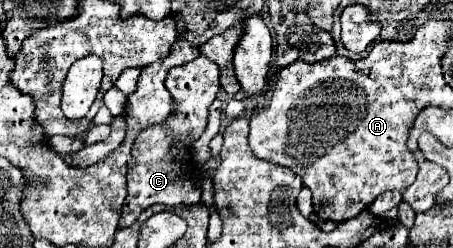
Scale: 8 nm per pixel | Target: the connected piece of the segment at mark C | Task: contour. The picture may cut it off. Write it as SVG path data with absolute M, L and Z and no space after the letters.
M200 56L188 64L172 68L166 76L166 88L174 98L176 110L168 116L166 122L162 122L160 126L148 126L138 134L138 140L134 140L132 158L128 162L128 196L122 206L118 224L120 228L132 226L138 216L154 204L180 206L200 202L200 172L190 158L186 158L186 164L176 164L172 142L182 142L190 148L190 144L202 136L208 124L208 108L220 90L220 72L212 60Z

